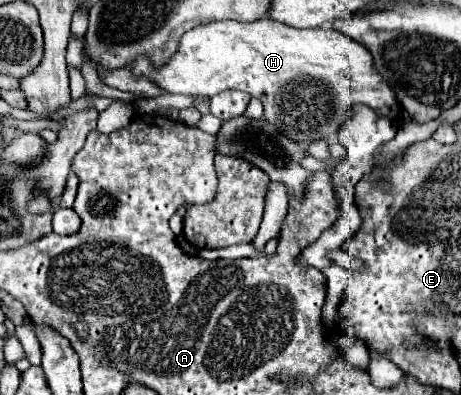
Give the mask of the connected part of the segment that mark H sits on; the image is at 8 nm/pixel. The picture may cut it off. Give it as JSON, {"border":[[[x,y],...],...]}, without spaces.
{"border":[[[261,18],[255,22],[221,20],[197,26],[183,34],[177,52],[163,66],[153,66],[147,56],[139,56],[127,66],[133,76],[143,76],[163,88],[169,94],[193,94],[193,96],[215,96],[227,88],[249,92],[259,98],[265,108],[265,118],[277,126],[285,136],[307,146],[311,140],[333,138],[341,124],[349,118],[349,108],[357,102],[375,108],[379,114],[399,122],[401,108],[395,102],[393,90],[373,70],[373,58],[363,44],[357,44],[341,30],[323,28],[291,28],[273,18]]]}

